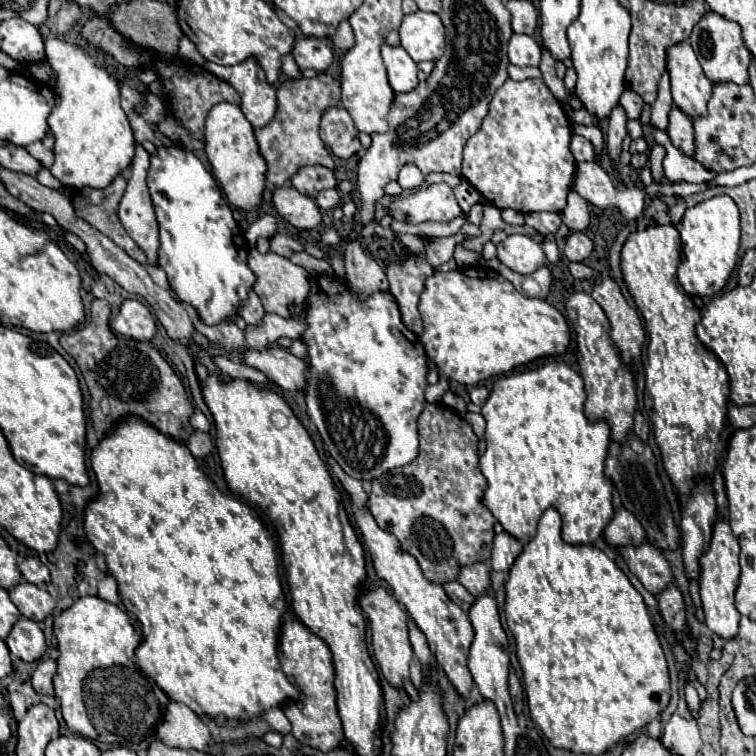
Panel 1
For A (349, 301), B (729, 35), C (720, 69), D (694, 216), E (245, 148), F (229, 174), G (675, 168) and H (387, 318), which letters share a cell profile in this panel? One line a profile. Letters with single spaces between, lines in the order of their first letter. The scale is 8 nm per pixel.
A H
B C
D
E F
G

